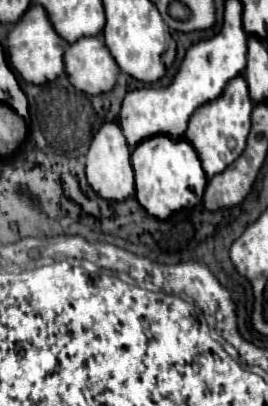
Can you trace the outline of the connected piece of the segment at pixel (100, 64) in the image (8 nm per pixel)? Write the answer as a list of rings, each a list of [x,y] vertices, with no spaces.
[[[102,35],[82,37],[76,45],[68,45],[68,53],[64,53],[64,69],[68,81],[88,95],[110,91],[120,71]]]

